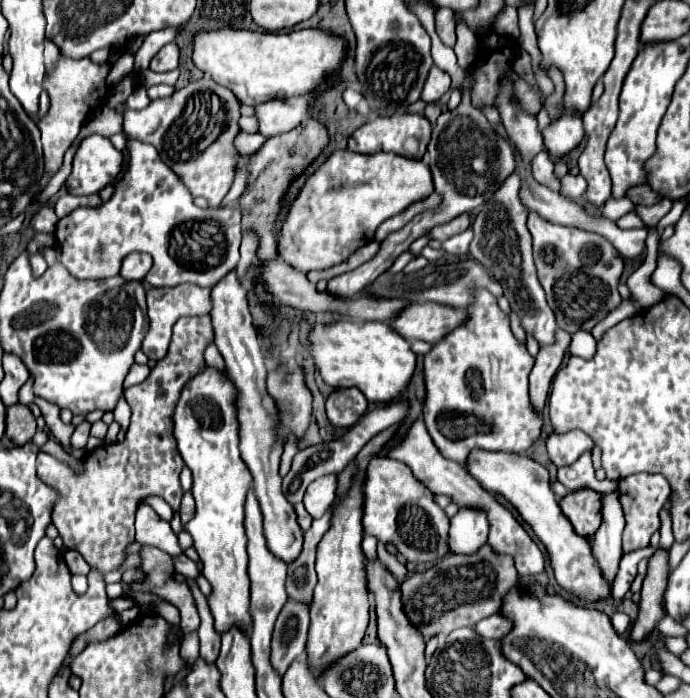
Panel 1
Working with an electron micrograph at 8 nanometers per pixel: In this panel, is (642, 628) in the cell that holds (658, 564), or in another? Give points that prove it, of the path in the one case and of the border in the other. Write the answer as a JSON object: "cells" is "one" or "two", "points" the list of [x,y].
{"cells":"one","points":[[653,596]]}

